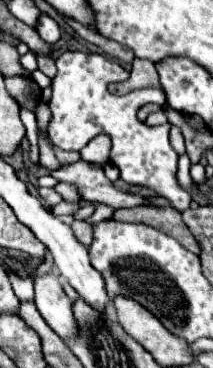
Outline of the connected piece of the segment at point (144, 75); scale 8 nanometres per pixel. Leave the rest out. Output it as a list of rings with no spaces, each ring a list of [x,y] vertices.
[[[134,59],[132,61],[132,73],[130,73],[130,79],[124,81],[124,83],[114,83],[110,85],[110,91],[112,93],[128,93],[132,89],[138,89],[138,87],[162,87],[160,81],[158,81],[158,73],[154,69],[154,63],[146,61],[146,59]]]

